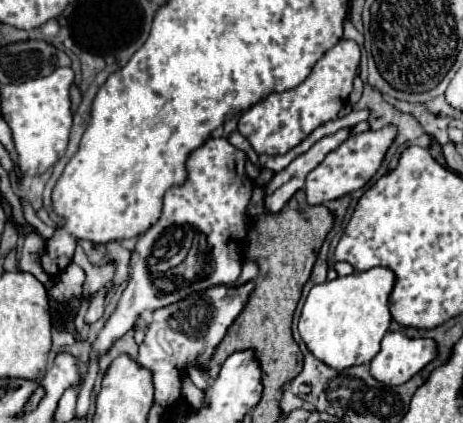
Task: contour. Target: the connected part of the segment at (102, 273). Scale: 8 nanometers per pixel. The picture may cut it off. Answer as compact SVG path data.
M78 245L74 251L74 263L80 265L86 271L86 283L84 283L84 297L94 295L104 283L108 283L114 273L116 273L116 263L114 261L106 261L106 265L94 267L90 265L90 261L86 259L86 255L82 255L82 247Z

